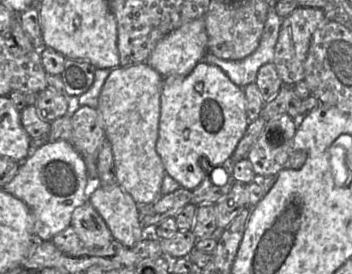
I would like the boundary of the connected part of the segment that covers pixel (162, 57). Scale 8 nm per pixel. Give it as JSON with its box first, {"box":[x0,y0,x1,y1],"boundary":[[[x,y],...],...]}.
{"box":[146,18,208,78],"boundary":[[[198,18],[161,39],[146,63],[164,78],[187,76],[208,52],[207,43],[205,20]]]}

